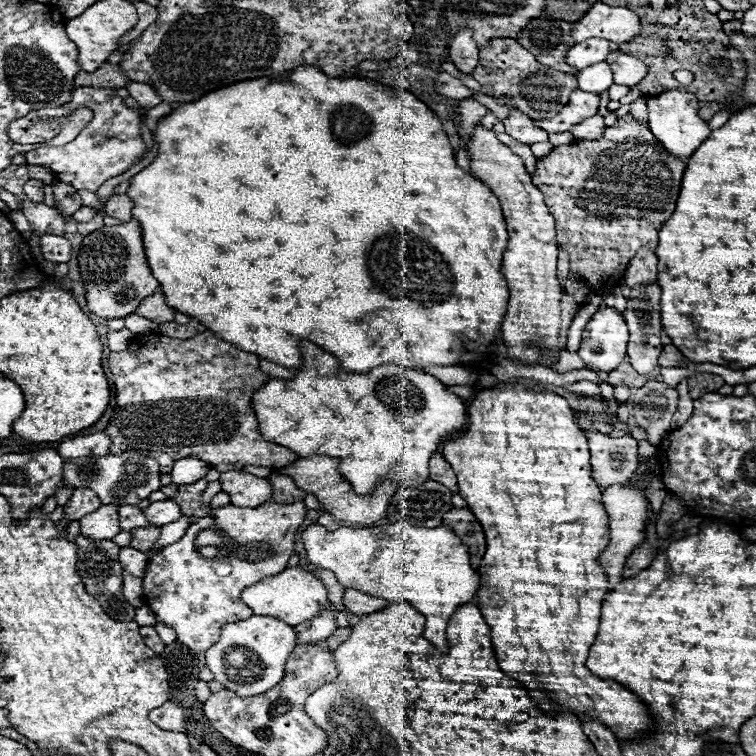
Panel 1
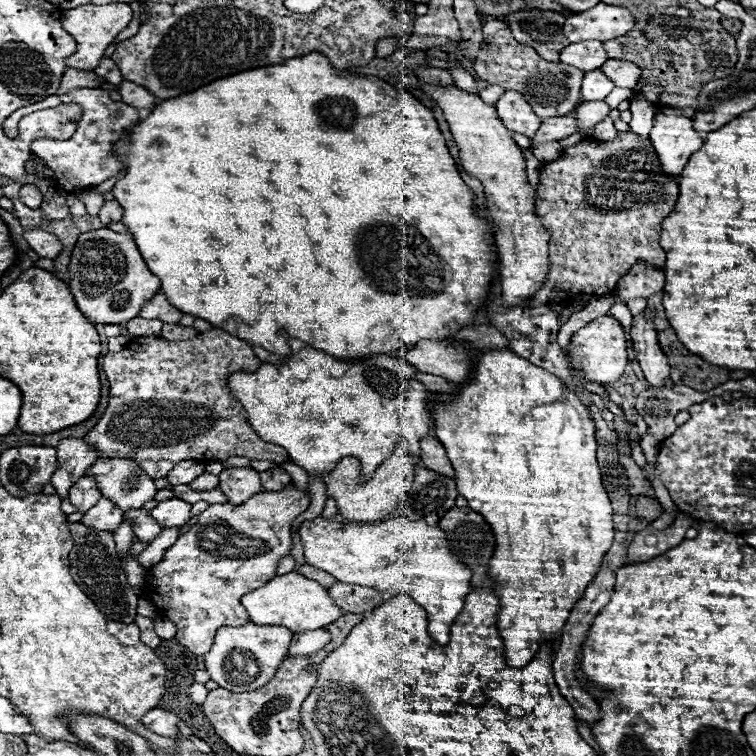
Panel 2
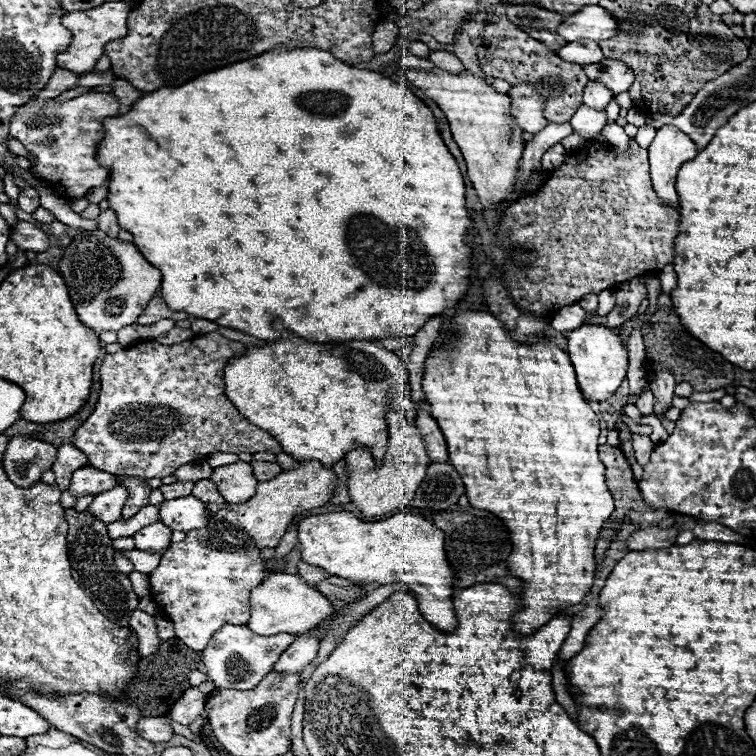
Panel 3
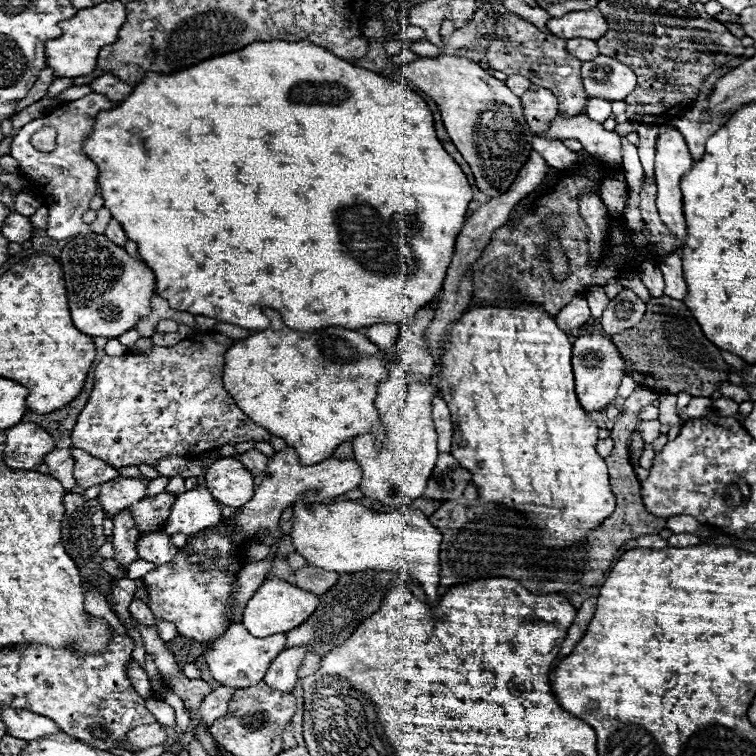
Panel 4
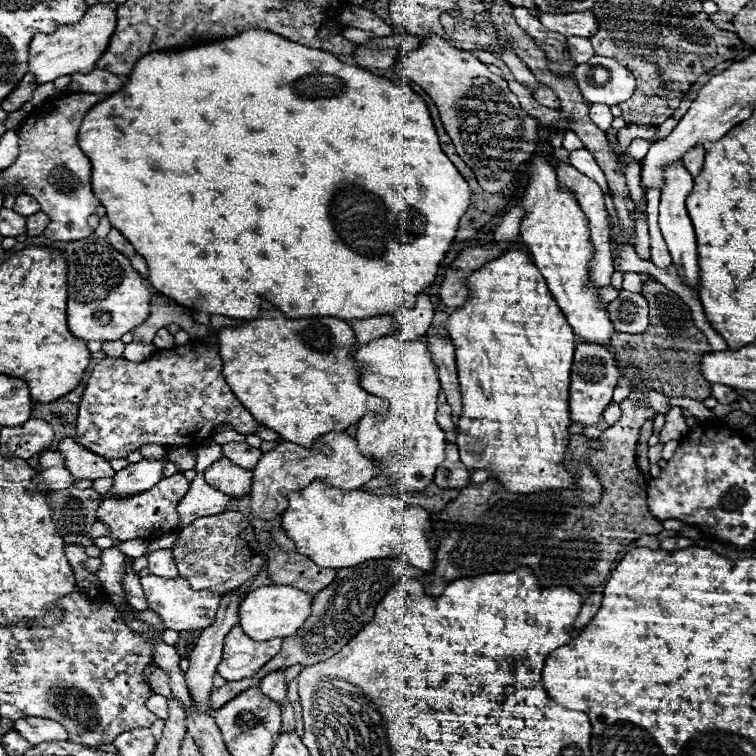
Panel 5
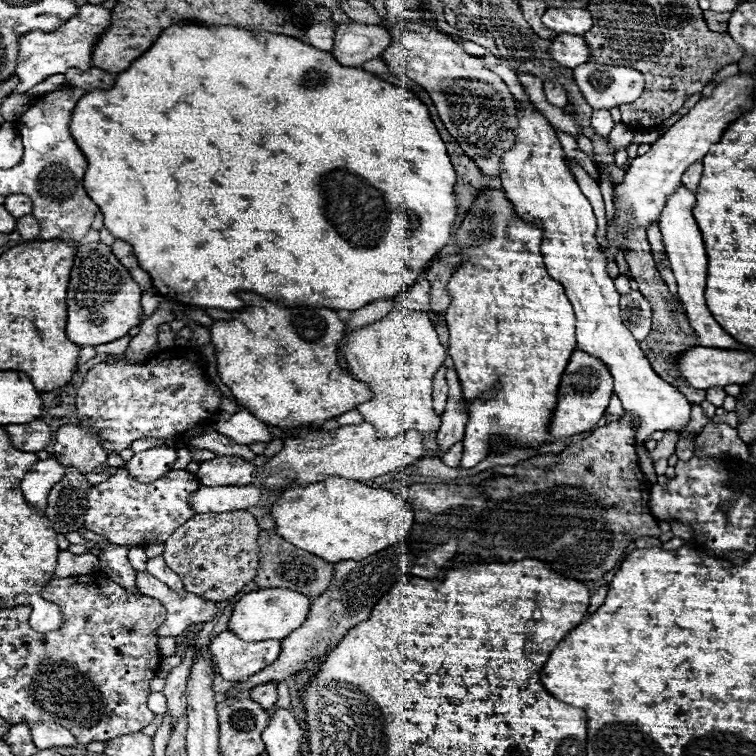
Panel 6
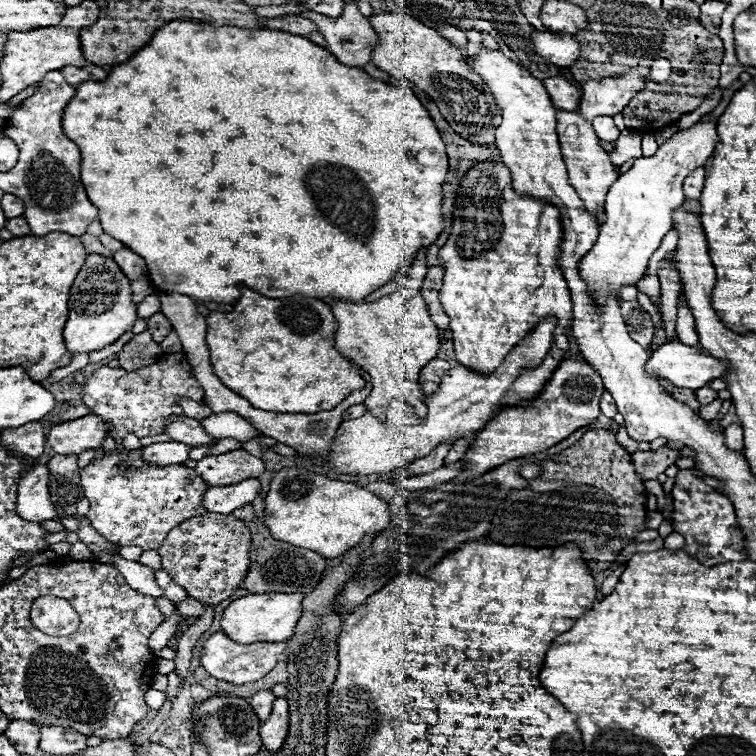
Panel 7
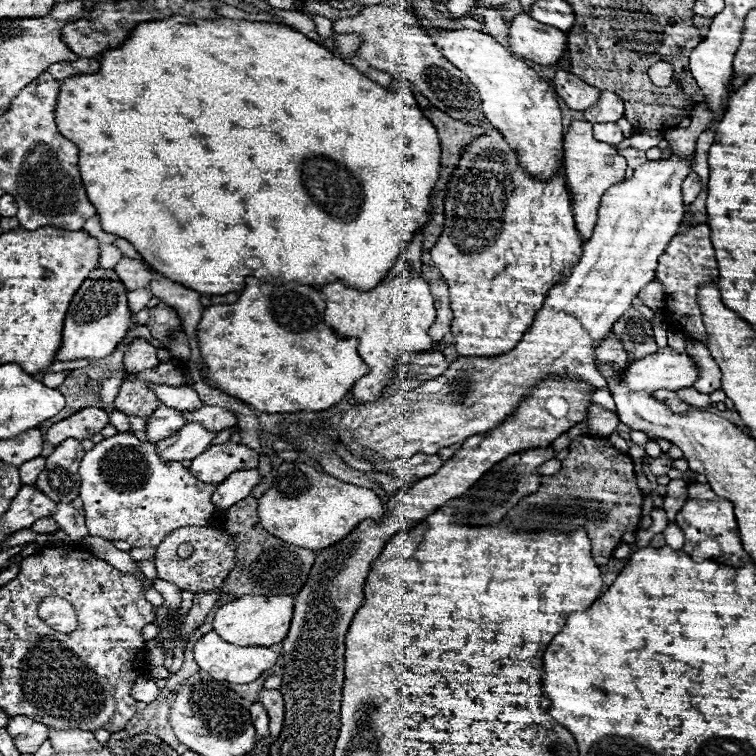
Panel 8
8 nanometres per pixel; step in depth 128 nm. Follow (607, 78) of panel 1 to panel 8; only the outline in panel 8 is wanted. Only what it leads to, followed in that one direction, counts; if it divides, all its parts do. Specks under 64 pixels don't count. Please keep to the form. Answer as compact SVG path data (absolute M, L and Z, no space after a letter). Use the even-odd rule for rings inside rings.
M594 124L594 138L606 144L616 146L618 142L622 142L622 130L618 128L618 124Z

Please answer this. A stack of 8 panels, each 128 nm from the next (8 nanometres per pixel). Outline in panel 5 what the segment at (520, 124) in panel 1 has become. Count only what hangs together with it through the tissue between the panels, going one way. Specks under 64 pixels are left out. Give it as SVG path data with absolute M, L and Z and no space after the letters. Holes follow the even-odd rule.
M540 84L540 88L534 92L534 98L536 98L542 106L546 106L546 108L554 108L554 110L560 108L560 100L558 100L556 94L554 94L548 86L544 86L544 84Z

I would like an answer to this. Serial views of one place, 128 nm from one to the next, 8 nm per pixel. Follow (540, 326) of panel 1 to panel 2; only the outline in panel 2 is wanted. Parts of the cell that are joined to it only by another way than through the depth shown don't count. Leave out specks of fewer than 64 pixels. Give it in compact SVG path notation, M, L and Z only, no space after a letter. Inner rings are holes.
M424 84L424 92L432 96L442 108L450 124L450 132L460 148L460 162L466 172L482 182L488 212L494 226L500 228L496 232L496 246L500 254L502 306L526 308L528 300L534 298L534 292L542 288L548 276L550 230L546 230L536 216L536 190L528 184L524 170L526 160L522 156L522 150L512 140L502 120L496 118L496 108L484 104L480 96L468 94L456 86L436 88L430 84Z

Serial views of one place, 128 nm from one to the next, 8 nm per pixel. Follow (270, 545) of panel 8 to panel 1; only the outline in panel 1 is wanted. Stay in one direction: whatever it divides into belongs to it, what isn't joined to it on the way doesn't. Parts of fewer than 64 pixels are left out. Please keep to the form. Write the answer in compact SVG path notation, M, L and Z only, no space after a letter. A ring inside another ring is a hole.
M346 590L344 592L344 604L350 612L354 612L356 616L366 616L372 612L380 612L382 608L386 608L390 602L382 600L382 598L374 598L368 594L362 594L358 590Z

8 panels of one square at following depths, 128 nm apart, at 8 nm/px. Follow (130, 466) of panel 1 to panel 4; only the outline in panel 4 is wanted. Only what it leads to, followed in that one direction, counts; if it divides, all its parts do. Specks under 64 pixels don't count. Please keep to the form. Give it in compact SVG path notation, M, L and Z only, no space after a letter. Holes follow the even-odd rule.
M126 510L116 514L112 520L114 520L112 544L116 548L114 560L120 562L124 568L128 568L132 564L132 560L138 558L138 554L136 554L136 540L140 536L140 532L134 528L134 520L132 520L130 512L126 512Z

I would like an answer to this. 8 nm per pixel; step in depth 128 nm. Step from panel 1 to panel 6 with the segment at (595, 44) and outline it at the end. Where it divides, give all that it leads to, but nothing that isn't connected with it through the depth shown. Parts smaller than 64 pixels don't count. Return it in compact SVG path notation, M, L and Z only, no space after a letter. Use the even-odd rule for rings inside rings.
M558 36L550 46L550 54L562 66L576 68L588 62L590 48L582 36Z

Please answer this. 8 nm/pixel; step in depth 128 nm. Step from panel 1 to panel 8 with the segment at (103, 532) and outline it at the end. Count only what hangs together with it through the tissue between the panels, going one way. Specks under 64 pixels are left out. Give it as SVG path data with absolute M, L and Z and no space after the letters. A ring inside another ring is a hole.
M190 422L178 434L156 442L158 456L162 456L162 460L178 460L178 462L192 460L210 446L210 440L214 436L216 436L214 432L204 430L198 422Z

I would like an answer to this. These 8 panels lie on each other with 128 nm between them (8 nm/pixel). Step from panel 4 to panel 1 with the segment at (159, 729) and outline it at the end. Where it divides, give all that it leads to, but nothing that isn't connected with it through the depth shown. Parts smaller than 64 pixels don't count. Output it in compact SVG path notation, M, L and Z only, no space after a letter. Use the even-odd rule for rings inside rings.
M166 702L160 708L154 708L150 712L150 720L158 724L164 730L170 732L186 732L186 720L184 720L184 708L174 702Z

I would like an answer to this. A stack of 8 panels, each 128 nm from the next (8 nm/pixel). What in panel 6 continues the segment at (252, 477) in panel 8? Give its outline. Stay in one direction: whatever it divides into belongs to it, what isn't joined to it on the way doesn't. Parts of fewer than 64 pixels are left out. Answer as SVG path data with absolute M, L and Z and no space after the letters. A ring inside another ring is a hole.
M200 486L190 496L190 508L200 512L234 512L246 510L260 500L258 486Z

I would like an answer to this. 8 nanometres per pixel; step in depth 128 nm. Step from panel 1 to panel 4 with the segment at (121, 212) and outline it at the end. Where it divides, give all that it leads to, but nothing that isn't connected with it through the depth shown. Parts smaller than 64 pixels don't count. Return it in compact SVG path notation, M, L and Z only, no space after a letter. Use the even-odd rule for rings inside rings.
M112 218L110 222L108 222L108 226L106 226L106 232L104 232L114 244L120 244L120 246L124 246L126 244L126 234L124 234L124 230L122 230L122 226Z

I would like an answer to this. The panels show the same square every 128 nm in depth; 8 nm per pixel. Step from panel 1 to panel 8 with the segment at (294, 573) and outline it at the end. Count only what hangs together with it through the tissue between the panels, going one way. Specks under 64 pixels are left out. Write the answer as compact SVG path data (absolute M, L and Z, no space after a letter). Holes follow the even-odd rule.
M246 594L216 610L214 632L218 632L226 642L236 646L274 646L286 638L292 614L294 614L294 598L290 594L270 598Z

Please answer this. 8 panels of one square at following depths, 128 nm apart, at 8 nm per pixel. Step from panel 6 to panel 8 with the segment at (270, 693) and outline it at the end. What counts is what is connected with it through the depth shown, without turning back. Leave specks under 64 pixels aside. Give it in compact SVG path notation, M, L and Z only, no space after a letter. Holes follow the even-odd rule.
M254 702L250 706L250 716L252 716L252 722L256 726L256 734L258 736L268 736L268 716L266 716L266 710L262 708L262 704Z

